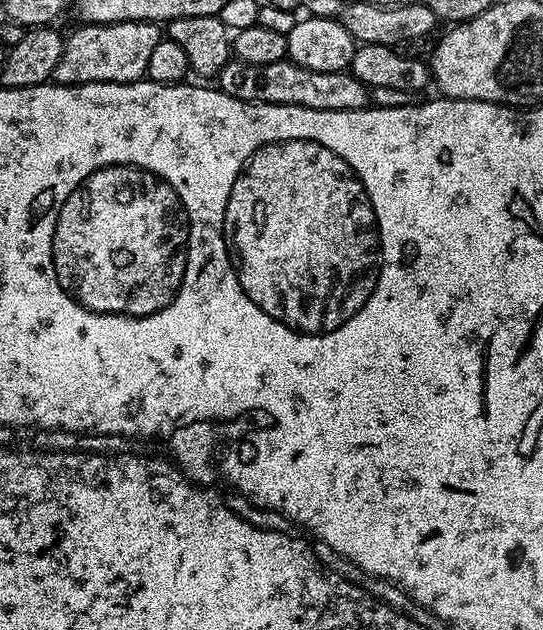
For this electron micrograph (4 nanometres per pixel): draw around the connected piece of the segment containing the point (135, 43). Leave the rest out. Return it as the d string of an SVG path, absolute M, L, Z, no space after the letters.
M147 22L77 26L70 36L64 37L63 54L53 70L52 79L58 84L133 84L145 76L147 62L151 59L155 46L159 46L161 39L163 39L162 29L158 25Z

